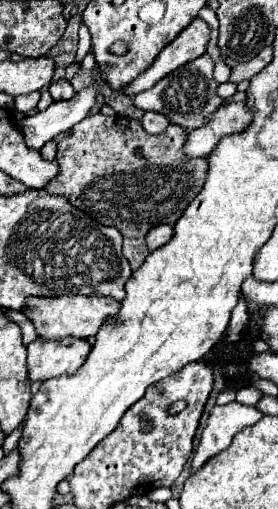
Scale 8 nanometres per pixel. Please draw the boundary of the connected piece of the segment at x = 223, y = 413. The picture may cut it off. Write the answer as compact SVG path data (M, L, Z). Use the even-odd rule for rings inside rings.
M230 402L226 406L216 404L202 430L200 446L196 448L196 454L192 460L192 472L196 472L214 454L228 448L234 434L238 434L246 426L256 424L260 418L262 418L262 412L254 406L246 406L240 402Z

